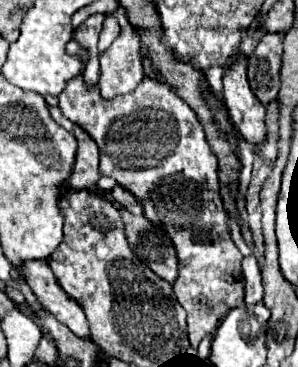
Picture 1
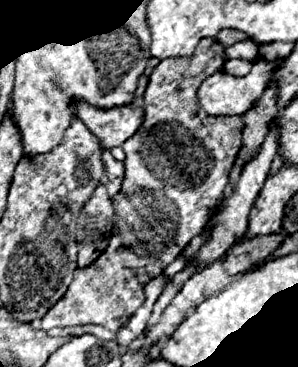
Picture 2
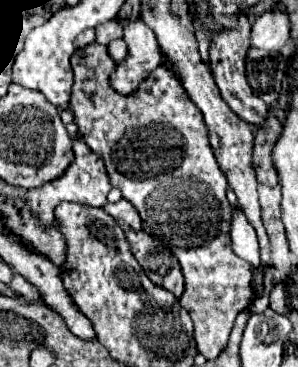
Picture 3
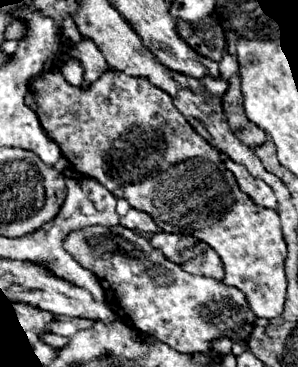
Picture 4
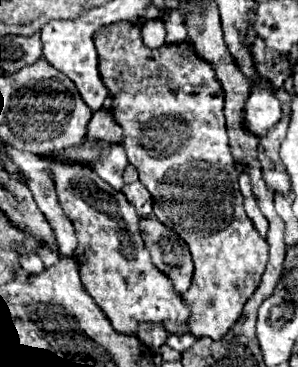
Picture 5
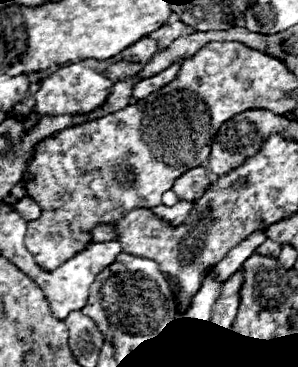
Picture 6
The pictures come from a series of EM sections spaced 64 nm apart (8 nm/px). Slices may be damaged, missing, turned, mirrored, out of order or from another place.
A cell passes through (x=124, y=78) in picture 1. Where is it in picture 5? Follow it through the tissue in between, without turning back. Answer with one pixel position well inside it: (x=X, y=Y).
(x=177, y=32)

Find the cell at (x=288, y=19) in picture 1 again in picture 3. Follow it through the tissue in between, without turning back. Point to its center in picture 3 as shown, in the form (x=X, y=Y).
(x=271, y=32)

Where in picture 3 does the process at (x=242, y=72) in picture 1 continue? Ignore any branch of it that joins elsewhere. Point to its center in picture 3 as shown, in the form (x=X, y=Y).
(x=229, y=47)

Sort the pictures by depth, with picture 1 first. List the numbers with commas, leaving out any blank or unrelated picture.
1, 2, 3, 4, 5, 6

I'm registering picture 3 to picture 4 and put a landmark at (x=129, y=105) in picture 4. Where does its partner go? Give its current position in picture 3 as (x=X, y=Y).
(x=164, y=104)

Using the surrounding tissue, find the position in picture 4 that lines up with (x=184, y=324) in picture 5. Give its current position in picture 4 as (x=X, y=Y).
(x=238, y=315)

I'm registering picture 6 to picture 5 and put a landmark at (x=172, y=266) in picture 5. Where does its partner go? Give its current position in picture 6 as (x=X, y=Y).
(x=247, y=131)

